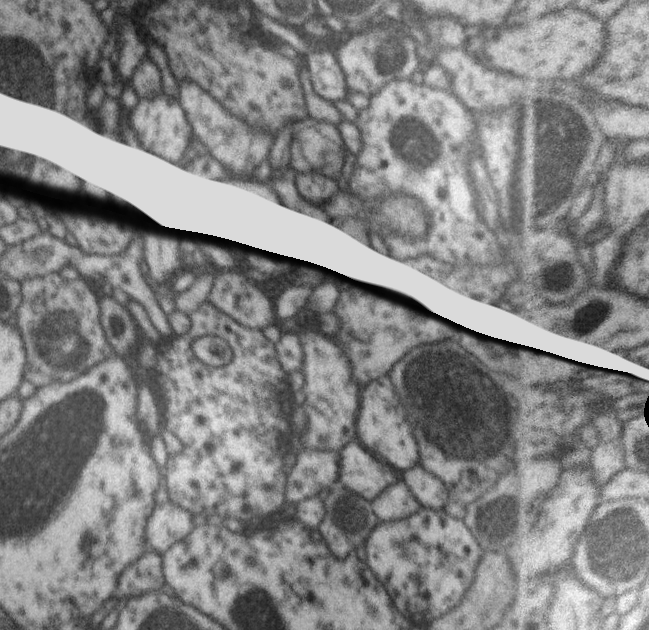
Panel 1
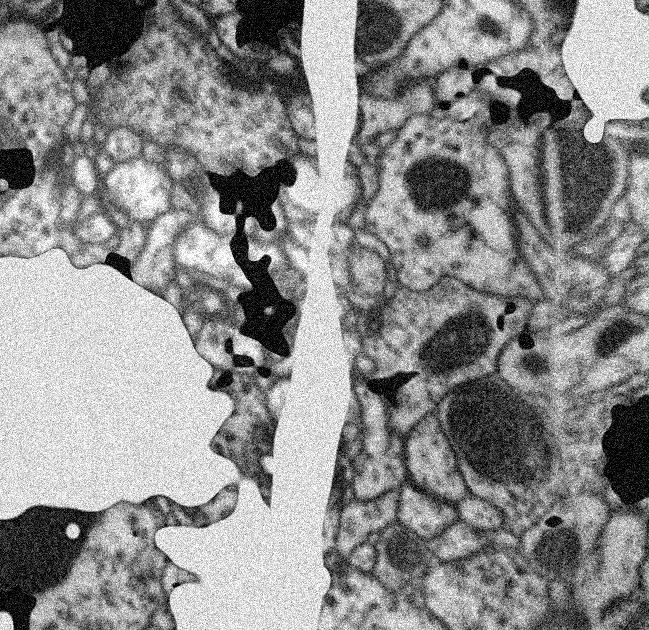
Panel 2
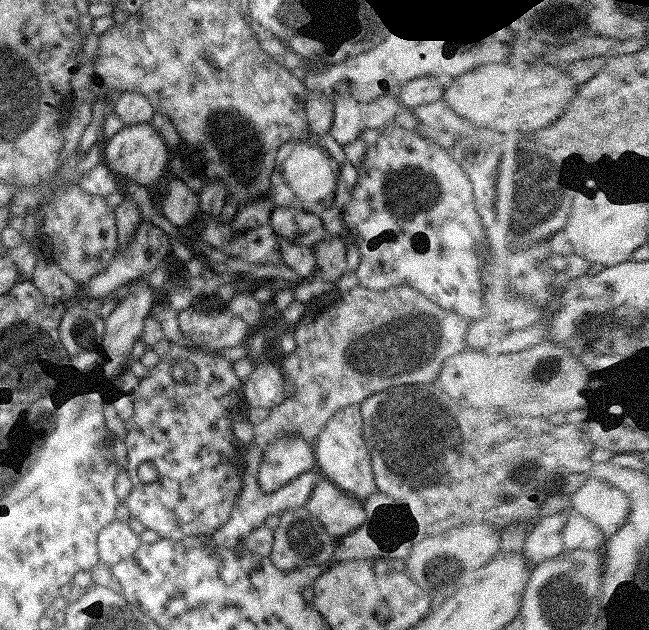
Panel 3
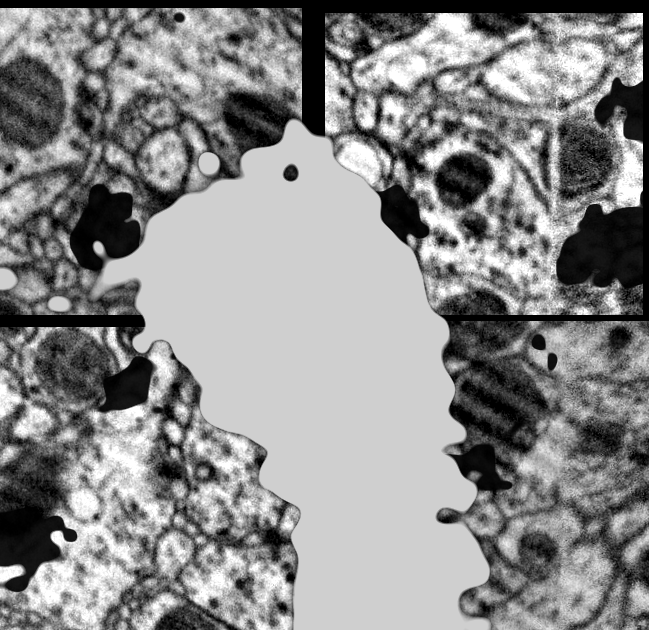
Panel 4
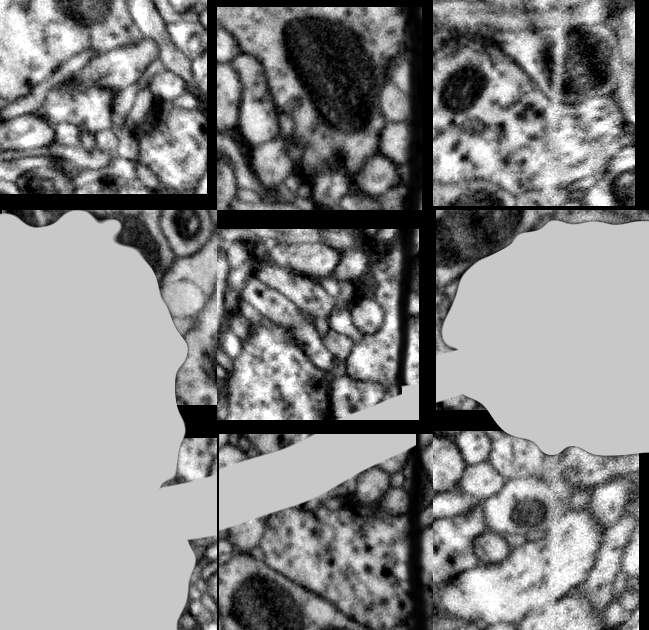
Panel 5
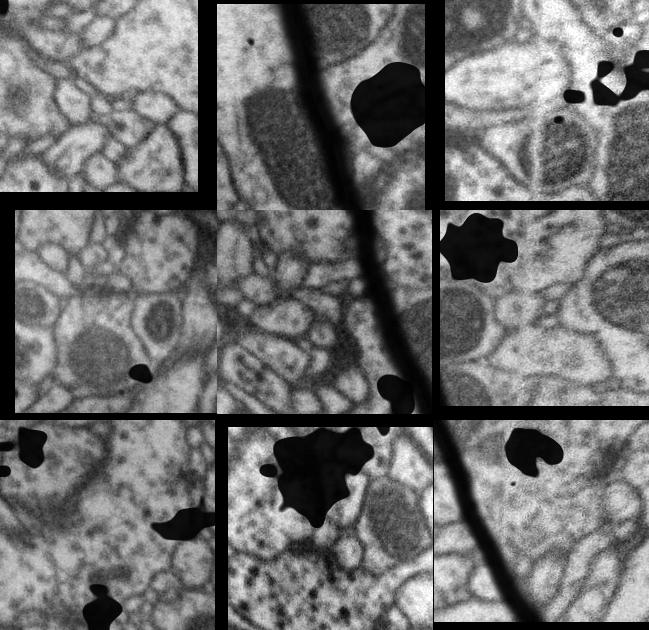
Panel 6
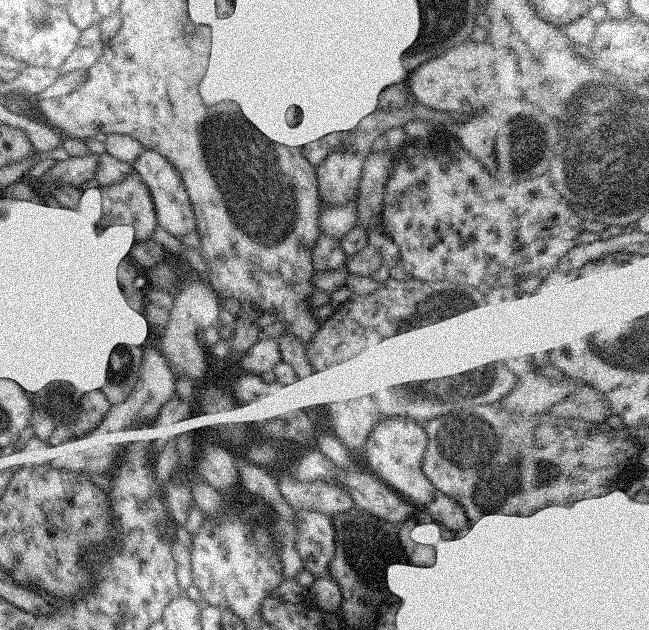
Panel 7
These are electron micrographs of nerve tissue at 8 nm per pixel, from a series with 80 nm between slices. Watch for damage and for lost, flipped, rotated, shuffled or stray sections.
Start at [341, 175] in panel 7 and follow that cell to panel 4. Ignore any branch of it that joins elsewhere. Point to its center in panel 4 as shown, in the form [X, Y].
[398, 113]

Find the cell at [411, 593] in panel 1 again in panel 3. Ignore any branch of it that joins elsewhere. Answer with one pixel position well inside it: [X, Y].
[367, 602]

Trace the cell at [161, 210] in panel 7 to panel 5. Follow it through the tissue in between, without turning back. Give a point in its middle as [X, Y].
[258, 117]

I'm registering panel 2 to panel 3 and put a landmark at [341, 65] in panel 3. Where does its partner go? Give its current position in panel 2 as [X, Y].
[367, 77]

